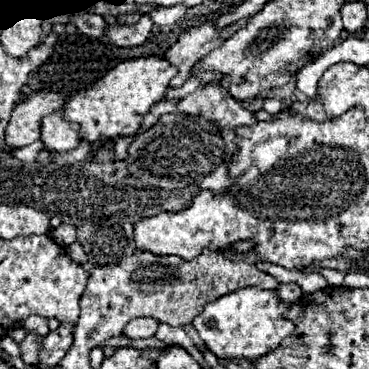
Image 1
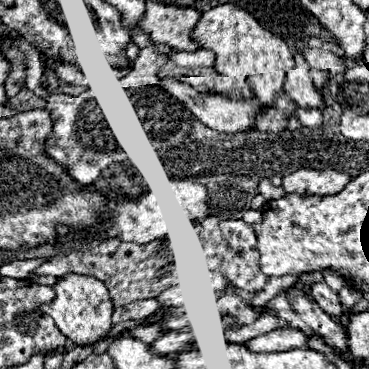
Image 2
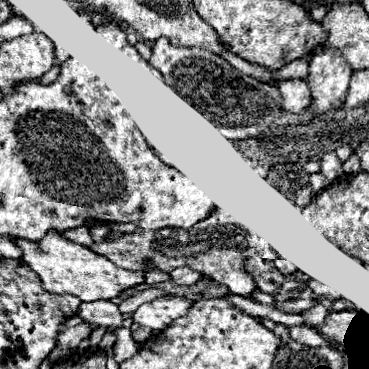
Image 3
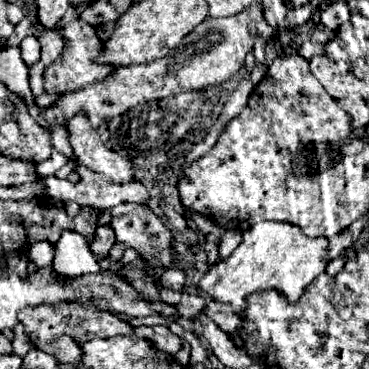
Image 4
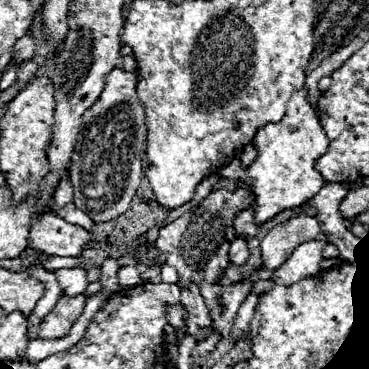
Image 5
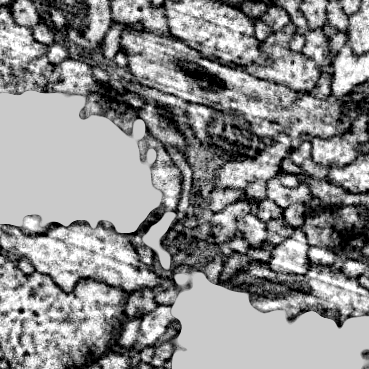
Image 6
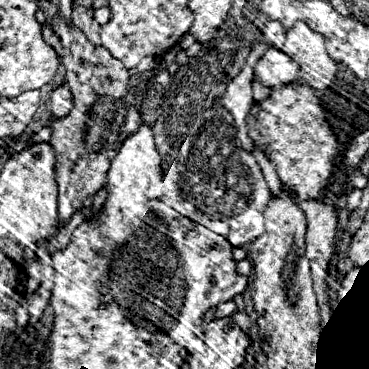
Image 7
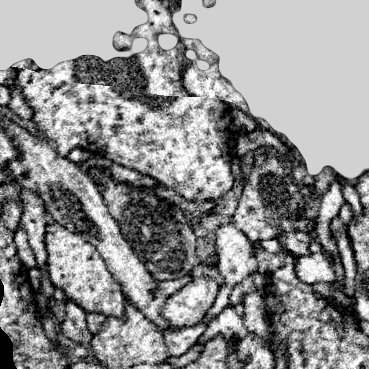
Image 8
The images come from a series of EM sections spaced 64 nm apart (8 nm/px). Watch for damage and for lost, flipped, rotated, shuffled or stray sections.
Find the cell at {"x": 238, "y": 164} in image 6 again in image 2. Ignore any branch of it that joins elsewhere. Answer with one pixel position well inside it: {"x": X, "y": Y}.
{"x": 271, "y": 78}

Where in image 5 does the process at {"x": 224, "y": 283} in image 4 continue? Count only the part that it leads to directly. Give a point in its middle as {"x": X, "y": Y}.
{"x": 290, "y": 148}

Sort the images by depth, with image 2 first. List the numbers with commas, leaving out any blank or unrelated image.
2, 1, 7, 3, 5, 8, 4, 6

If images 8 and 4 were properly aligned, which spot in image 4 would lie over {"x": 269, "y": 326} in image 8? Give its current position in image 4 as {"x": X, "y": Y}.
{"x": 29, "y": 192}

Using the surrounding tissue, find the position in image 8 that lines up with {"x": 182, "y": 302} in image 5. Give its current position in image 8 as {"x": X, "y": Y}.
{"x": 309, "y": 259}

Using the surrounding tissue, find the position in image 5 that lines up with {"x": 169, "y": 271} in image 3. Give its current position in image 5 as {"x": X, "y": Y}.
{"x": 239, "y": 245}

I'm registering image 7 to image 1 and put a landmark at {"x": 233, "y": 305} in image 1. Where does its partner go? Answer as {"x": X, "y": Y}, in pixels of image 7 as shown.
{"x": 43, "y": 183}

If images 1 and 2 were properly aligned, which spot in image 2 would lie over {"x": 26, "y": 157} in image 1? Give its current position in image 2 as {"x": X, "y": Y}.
{"x": 300, "y": 118}

